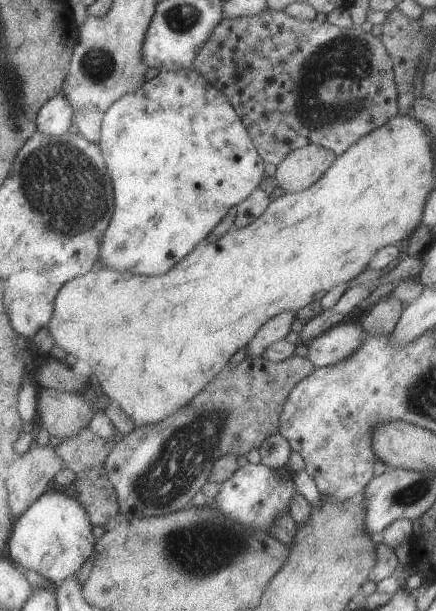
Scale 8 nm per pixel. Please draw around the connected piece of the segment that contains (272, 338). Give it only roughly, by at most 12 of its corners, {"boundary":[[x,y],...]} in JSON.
{"boundary":[[294,312],[275,315],[245,346],[246,358],[263,351],[290,331]]}

